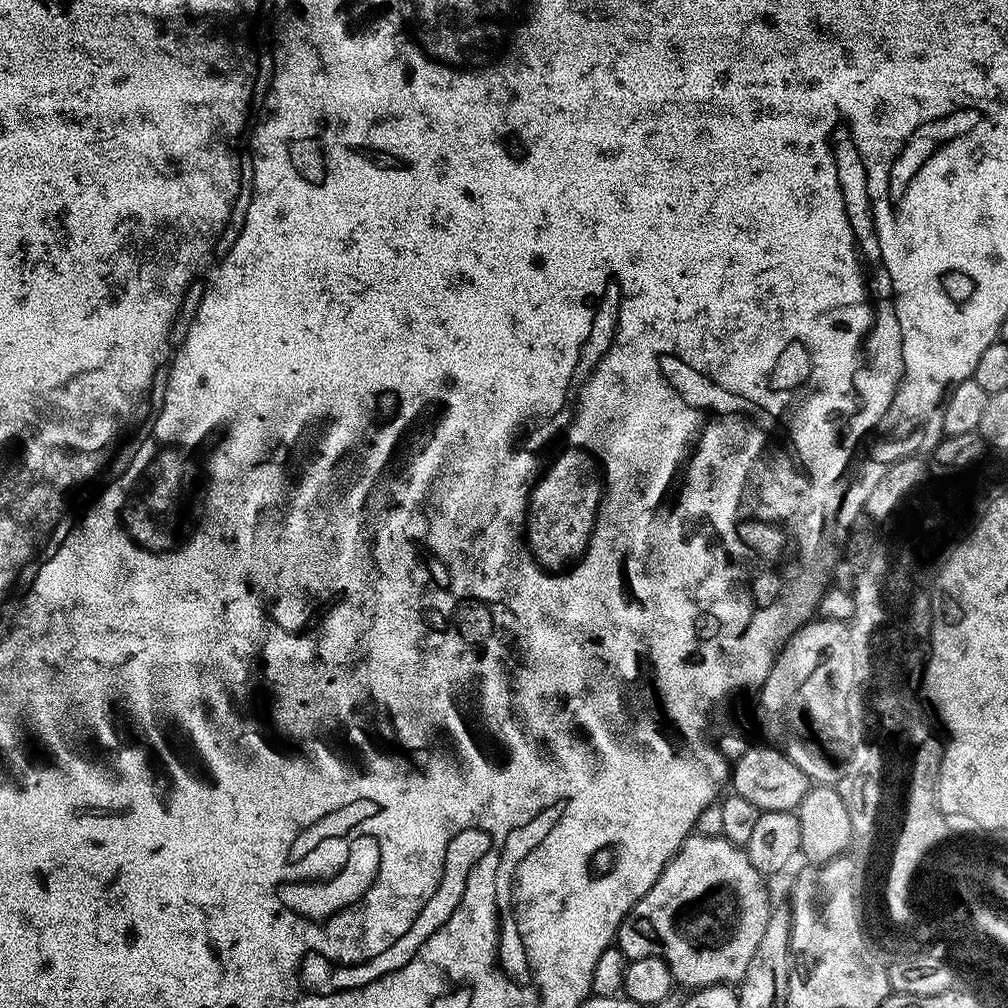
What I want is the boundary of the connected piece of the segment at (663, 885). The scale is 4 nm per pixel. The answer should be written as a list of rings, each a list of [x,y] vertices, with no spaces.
[[[693,834],[682,842],[682,846],[674,854],[672,861],[665,866],[662,874],[658,874],[658,882],[654,882],[654,886],[650,886],[650,890],[646,890],[646,894],[642,894],[639,902],[624,915],[624,921],[622,921],[620,929],[616,932],[615,943],[628,957],[629,961],[637,960],[638,958],[650,958],[651,956],[662,958],[670,966],[673,981],[677,985],[685,984],[688,990],[712,988],[715,984],[732,986],[744,979],[750,962],[754,958],[755,951],[758,950],[758,942],[762,942],[762,934],[766,934],[766,918],[771,909],[769,885],[766,883],[765,877],[761,875],[761,872],[751,864],[750,858],[743,847],[725,840],[722,835],[718,837],[702,837]]]

